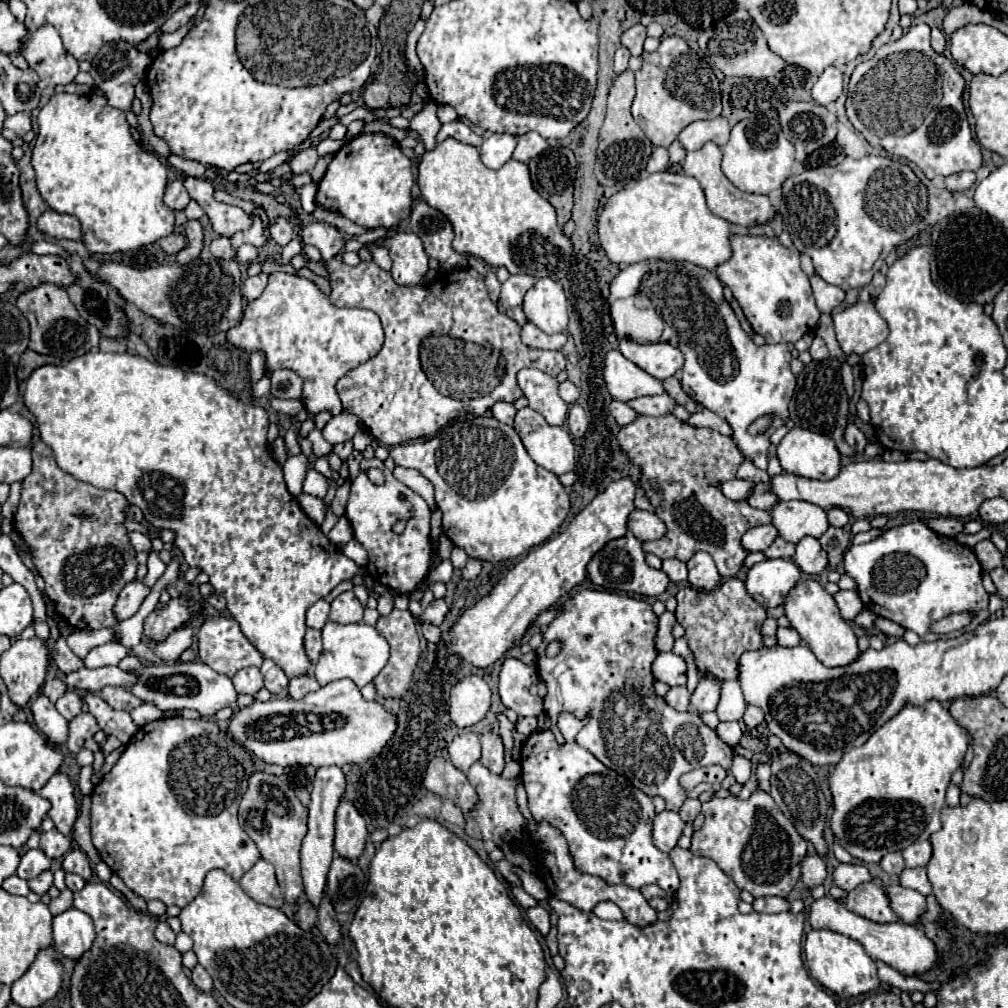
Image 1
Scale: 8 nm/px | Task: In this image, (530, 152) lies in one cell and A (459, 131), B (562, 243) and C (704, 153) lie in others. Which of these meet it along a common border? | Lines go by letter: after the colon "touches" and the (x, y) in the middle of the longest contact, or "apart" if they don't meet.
A: apart
B: touches (520, 161)
C: apart

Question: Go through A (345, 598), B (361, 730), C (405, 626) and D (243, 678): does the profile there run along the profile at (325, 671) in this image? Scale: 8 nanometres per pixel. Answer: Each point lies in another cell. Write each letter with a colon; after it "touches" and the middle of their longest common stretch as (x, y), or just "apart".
A: touches (345, 623)
B: touches (342, 679)
C: touches (388, 651)
D: apart

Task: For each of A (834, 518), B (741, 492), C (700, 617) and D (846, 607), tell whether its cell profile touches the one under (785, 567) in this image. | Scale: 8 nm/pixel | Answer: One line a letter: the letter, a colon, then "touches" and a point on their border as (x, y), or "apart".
A: apart
B: apart
C: touches (753, 597)
D: apart

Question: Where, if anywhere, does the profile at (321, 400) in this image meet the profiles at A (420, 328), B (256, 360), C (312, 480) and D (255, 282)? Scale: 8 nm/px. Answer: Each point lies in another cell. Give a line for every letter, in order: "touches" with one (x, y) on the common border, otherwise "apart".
A: touches (368, 359)
B: touches (261, 351)
C: apart
D: touches (261, 292)

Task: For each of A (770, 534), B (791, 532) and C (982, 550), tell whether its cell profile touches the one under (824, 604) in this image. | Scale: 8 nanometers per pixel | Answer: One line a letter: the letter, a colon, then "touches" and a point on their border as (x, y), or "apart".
A: apart
B: apart
C: apart

